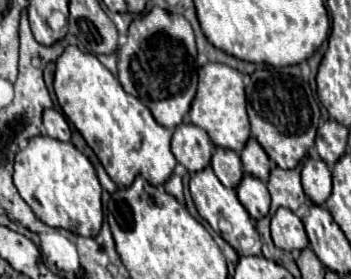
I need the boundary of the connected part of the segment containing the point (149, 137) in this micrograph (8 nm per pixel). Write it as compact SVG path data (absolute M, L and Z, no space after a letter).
M74 45L66 47L56 61L54 91L64 115L74 123L118 187L130 187L136 175L144 175L154 187L170 179L176 167L176 159L170 151L172 131L158 125L150 109L128 95L120 81L94 55L82 53Z

